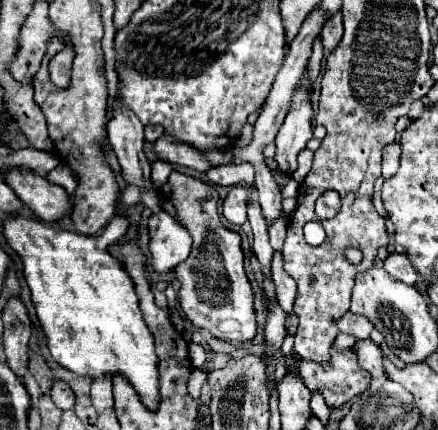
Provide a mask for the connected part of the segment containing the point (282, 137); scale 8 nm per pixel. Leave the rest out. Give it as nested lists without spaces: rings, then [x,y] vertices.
[[[306,76],[300,80],[298,90],[292,96],[290,112],[276,136],[276,154],[274,162],[278,172],[294,174],[298,168],[298,154],[306,148],[306,142],[312,138],[312,106],[306,92]]]

